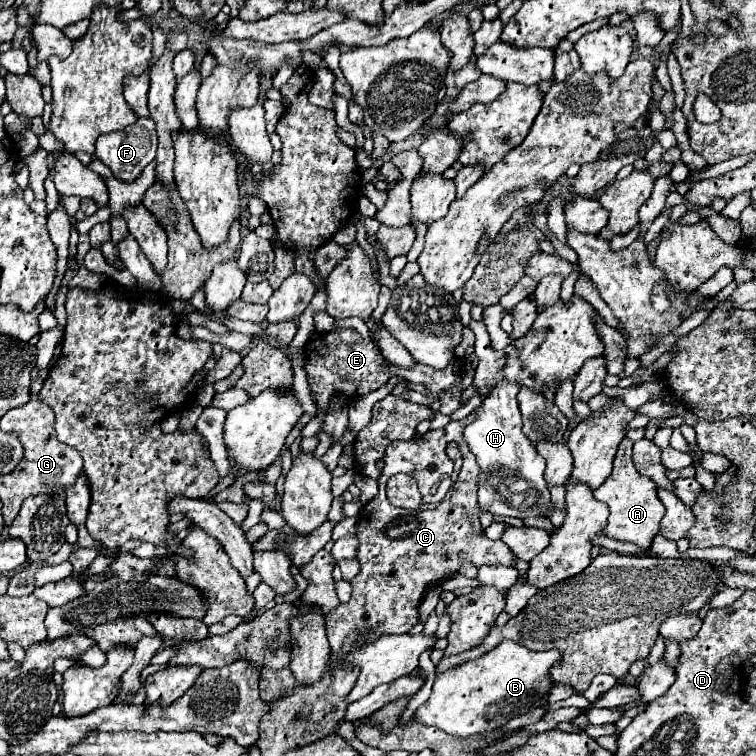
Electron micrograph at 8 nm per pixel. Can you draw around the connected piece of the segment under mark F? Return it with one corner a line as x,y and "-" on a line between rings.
139,118
131,128
105,134
95,144
97,158
111,168
115,178
125,182
137,180
143,168
153,162
155,152
157,134
151,118

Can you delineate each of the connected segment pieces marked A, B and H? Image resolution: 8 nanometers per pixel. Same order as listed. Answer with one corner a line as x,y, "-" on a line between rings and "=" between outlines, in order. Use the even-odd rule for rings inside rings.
625,436
619,444
619,450
615,454
615,464
611,476
593,492
593,496
609,506
609,518
603,526
603,534
613,540
625,540
637,544
641,550
649,550
653,538
661,532
661,518
665,514
665,506
661,504
657,496
657,486
651,482
651,478
641,476
631,460
631,446
633,442
=
503,640
497,648
493,648
491,652
487,652
485,656
465,662
457,668
451,668
443,674
437,674
435,684
433,684
433,692
429,696
429,700
419,706
413,714
413,718
425,726
435,726
447,734
453,734
455,738
467,738
467,736
475,736
475,734
483,734
495,728
505,726
513,716
525,714
529,710
545,706
547,704
547,692
551,688
551,676
549,676
549,668
553,664
557,664
561,660
561,652
559,650
545,650
545,652
533,652
525,646
521,646
519,642
513,640
=
499,382
483,400
477,420
471,422
463,432
471,452
477,456
477,464
481,466
479,504
483,510
499,516
549,516
553,504
547,482
543,480
545,462
537,454
533,442
521,432
521,414
517,402
519,390
521,388
515,382

